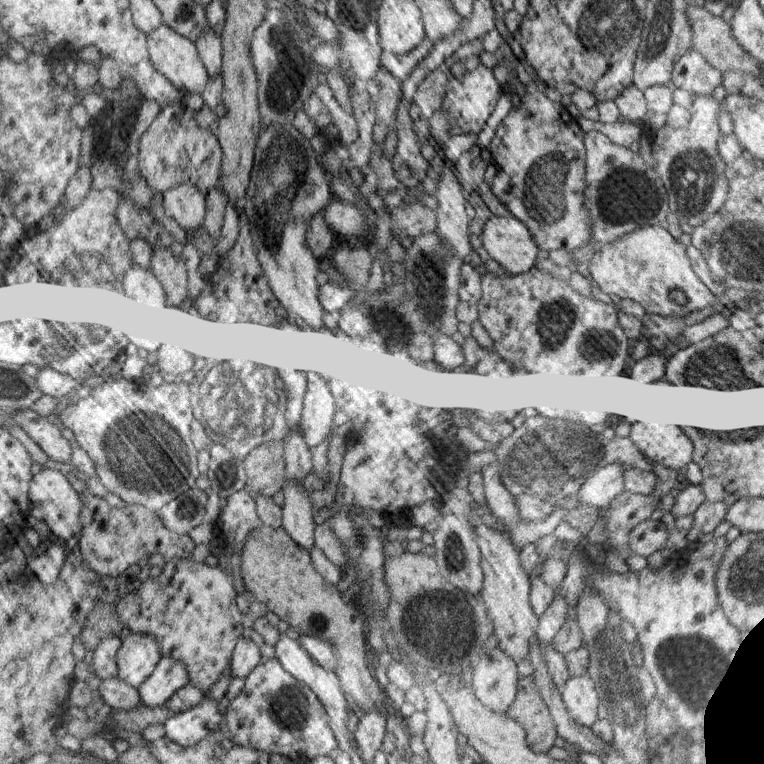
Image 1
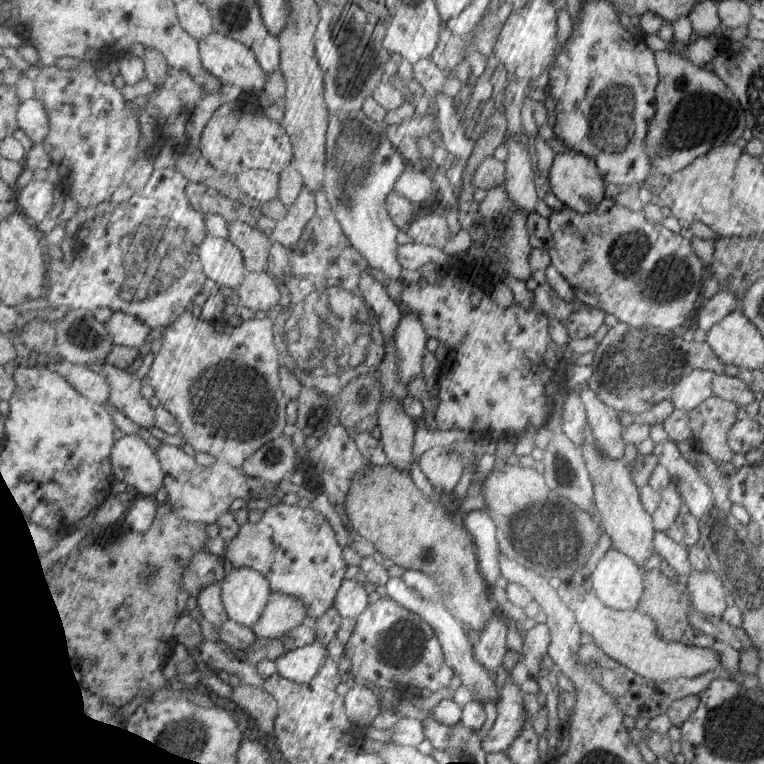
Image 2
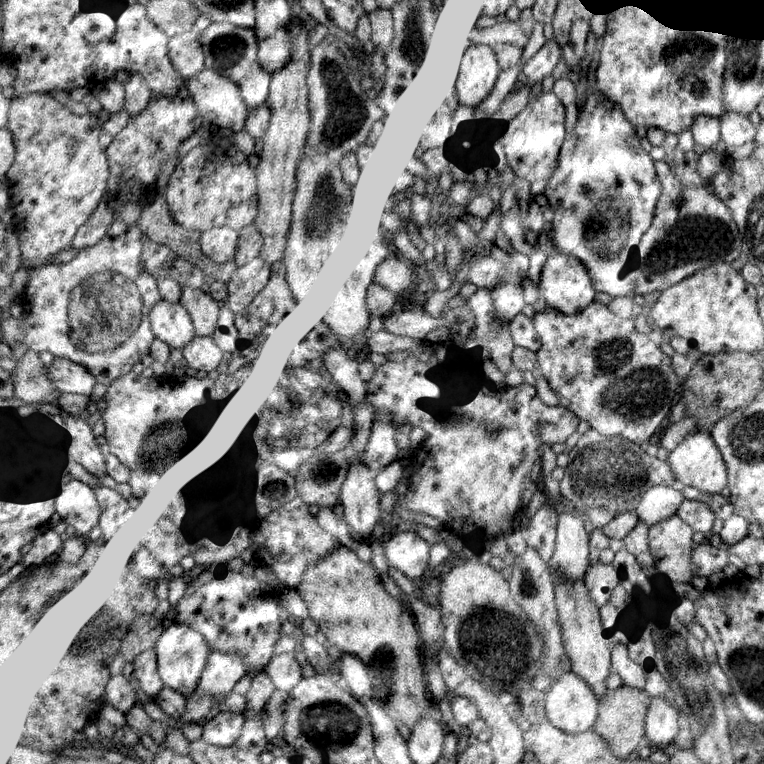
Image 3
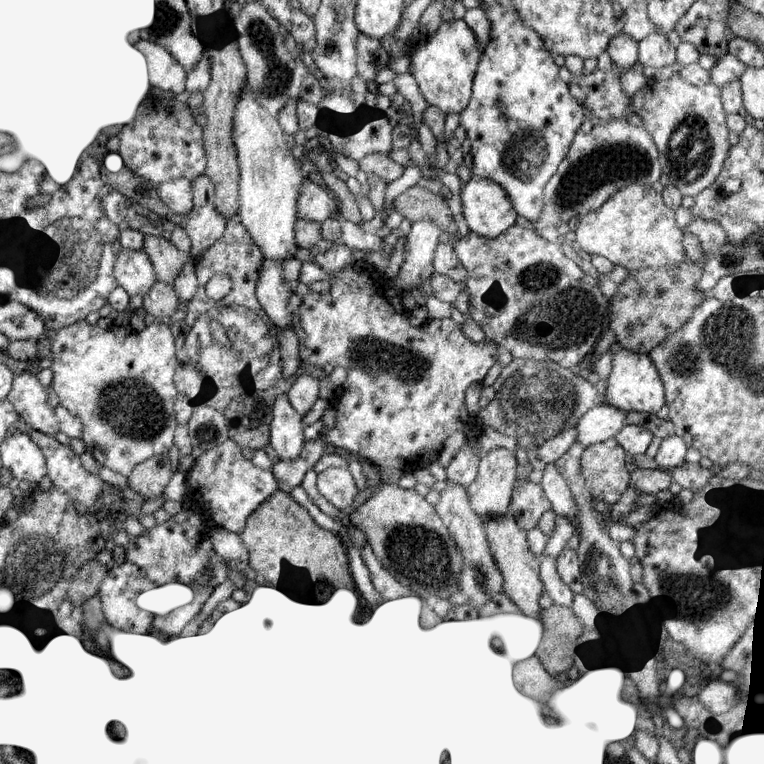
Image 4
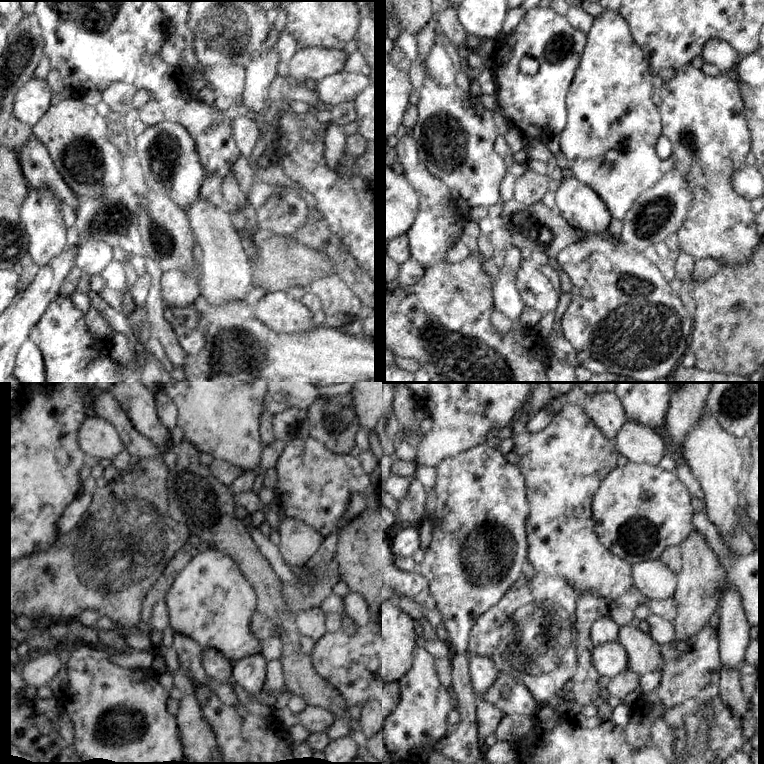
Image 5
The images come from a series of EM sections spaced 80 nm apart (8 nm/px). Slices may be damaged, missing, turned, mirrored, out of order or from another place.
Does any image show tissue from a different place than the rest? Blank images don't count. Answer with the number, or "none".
none

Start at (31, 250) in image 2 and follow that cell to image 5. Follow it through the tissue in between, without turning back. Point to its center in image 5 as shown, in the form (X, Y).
(386, 637)

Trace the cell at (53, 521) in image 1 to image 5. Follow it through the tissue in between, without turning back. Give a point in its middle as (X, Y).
(99, 438)

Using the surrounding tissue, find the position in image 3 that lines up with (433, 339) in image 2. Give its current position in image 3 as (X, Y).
(411, 421)

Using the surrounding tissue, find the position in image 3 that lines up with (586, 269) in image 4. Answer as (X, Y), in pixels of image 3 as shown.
(660, 347)

